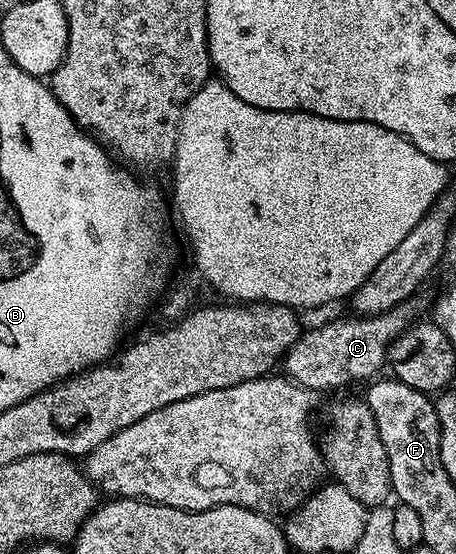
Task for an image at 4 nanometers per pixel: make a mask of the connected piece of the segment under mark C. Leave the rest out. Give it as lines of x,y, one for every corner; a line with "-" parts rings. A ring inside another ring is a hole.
399,306
377,316
352,314
349,320
332,320
321,328
312,328
309,332
307,329
284,357
283,371
292,383
318,394
330,388
344,388
366,376
375,377
380,364
382,368
385,363
388,348
409,327
411,316
408,306

